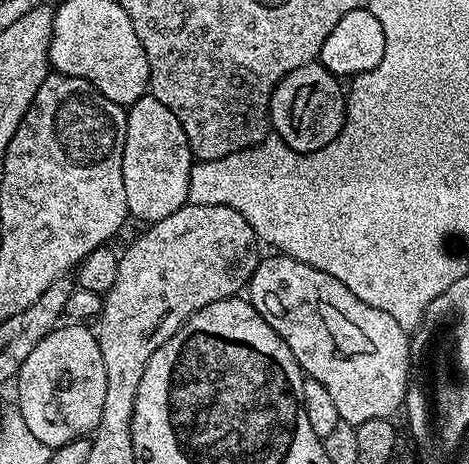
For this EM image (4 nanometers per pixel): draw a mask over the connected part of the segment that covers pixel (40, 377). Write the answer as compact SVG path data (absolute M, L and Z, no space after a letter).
M70 321L55 327L32 353L28 353L28 361L20 368L16 376L18 383L18 401L16 408L23 415L28 430L44 445L51 448L68 445L68 441L85 439L100 425L100 412L104 410L104 357L100 357L98 336L89 326L78 321Z

